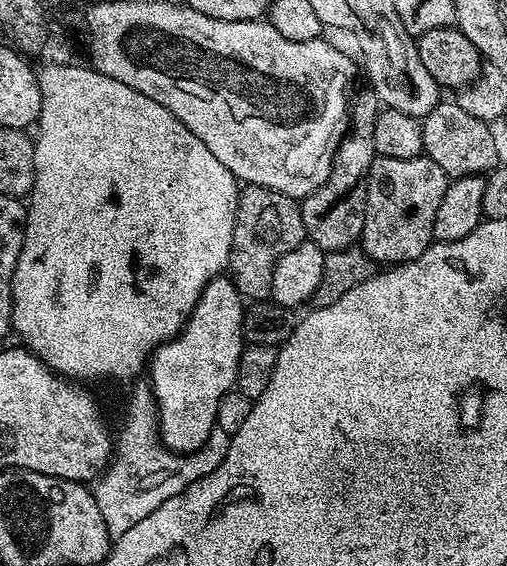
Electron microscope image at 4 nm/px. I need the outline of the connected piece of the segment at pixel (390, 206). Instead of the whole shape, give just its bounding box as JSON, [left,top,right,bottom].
[363,154,448,265]

